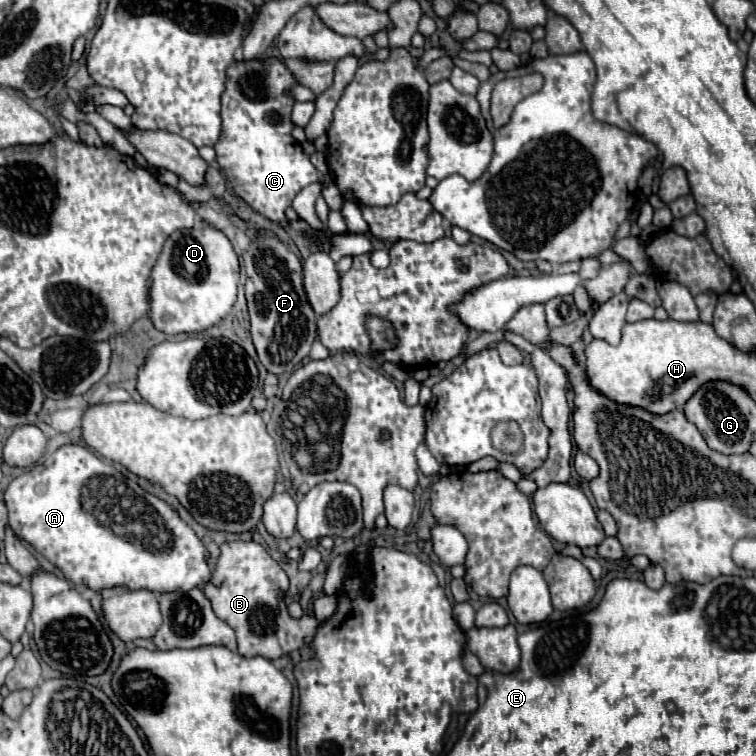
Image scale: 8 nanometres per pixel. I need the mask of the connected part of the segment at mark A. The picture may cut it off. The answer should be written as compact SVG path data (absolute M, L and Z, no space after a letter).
M63 445L59 447L55 453L51 453L41 465L33 467L31 471L15 477L7 491L5 491L5 503L9 509L9 525L11 529L17 533L19 539L27 541L37 553L41 553L47 561L55 563L55 567L75 585L87 585L93 591L101 591L101 589L113 589L113 587L129 587L129 589L151 589L151 591L185 591L185 589L193 589L193 587L201 587L205 581L209 581L209 573L213 571L207 565L207 549L201 545L201 541L197 539L197 535L193 533L193 529L159 497L143 491L137 481L121 475L113 465L107 465L103 461L99 461L89 449L81 447L81 445Z

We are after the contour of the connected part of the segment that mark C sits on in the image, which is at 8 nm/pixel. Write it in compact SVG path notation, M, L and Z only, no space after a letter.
M277 57L235 61L229 65L225 91L221 95L223 131L215 145L217 163L233 193L281 227L287 227L289 223L285 209L293 203L297 193L321 177L303 153L299 141L295 149L295 139L291 135L295 127L291 121L295 99L285 93L289 93L295 83L293 73Z

